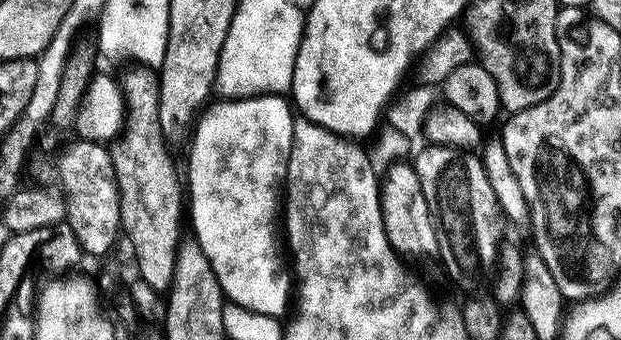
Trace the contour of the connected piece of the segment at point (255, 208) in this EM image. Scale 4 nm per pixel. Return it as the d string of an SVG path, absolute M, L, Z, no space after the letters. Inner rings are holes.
M271 94L211 103L197 117L192 132L190 184L188 180L188 220L194 223L192 236L203 248L208 262L216 264L214 272L225 299L246 308L254 298L258 300L254 306L258 306L260 314L277 318L284 317L286 299L292 296L292 282L272 280L272 276L278 276L280 266L274 219L280 216L280 197L284 192L296 119L291 105L282 100L285 99L281 95ZM214 152L226 154L226 176L214 172L220 162L218 158L214 160ZM218 260L236 260L232 272L224 270ZM240 264L244 264L244 276L240 274Z

